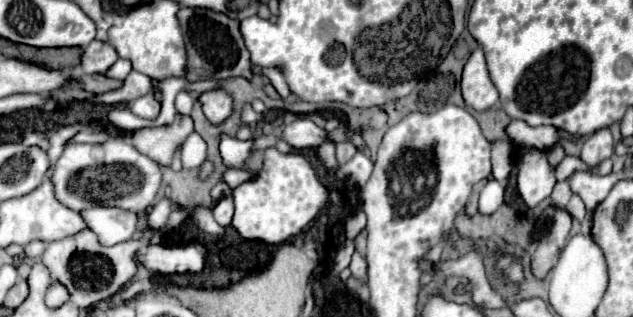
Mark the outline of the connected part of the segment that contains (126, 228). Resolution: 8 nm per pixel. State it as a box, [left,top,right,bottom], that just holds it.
[82,208,136,244]

